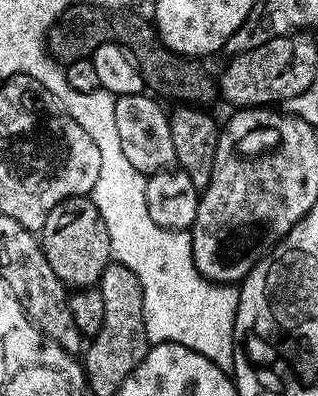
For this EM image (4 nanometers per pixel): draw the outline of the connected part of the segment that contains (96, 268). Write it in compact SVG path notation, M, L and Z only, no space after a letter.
M89 196L67 198L57 204L57 208L53 208L45 220L41 241L45 260L49 260L49 268L57 272L63 285L68 288L94 287L107 263L112 261L105 220L101 220L101 212L97 212L97 204Z

